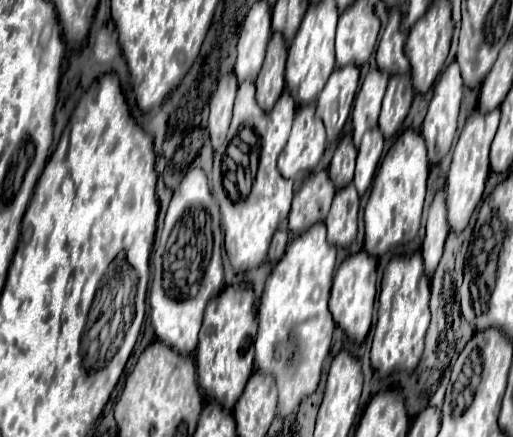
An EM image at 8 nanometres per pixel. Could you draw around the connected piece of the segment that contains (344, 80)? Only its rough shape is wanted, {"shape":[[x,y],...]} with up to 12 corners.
{"shape":[[334,70],[322,90],[316,116],[328,142],[340,138],[352,112],[360,72]]}

